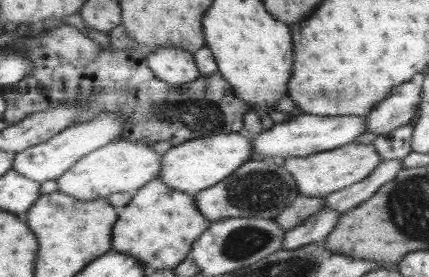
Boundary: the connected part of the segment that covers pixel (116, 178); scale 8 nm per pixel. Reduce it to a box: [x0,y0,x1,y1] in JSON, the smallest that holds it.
[55,139,161,201]

